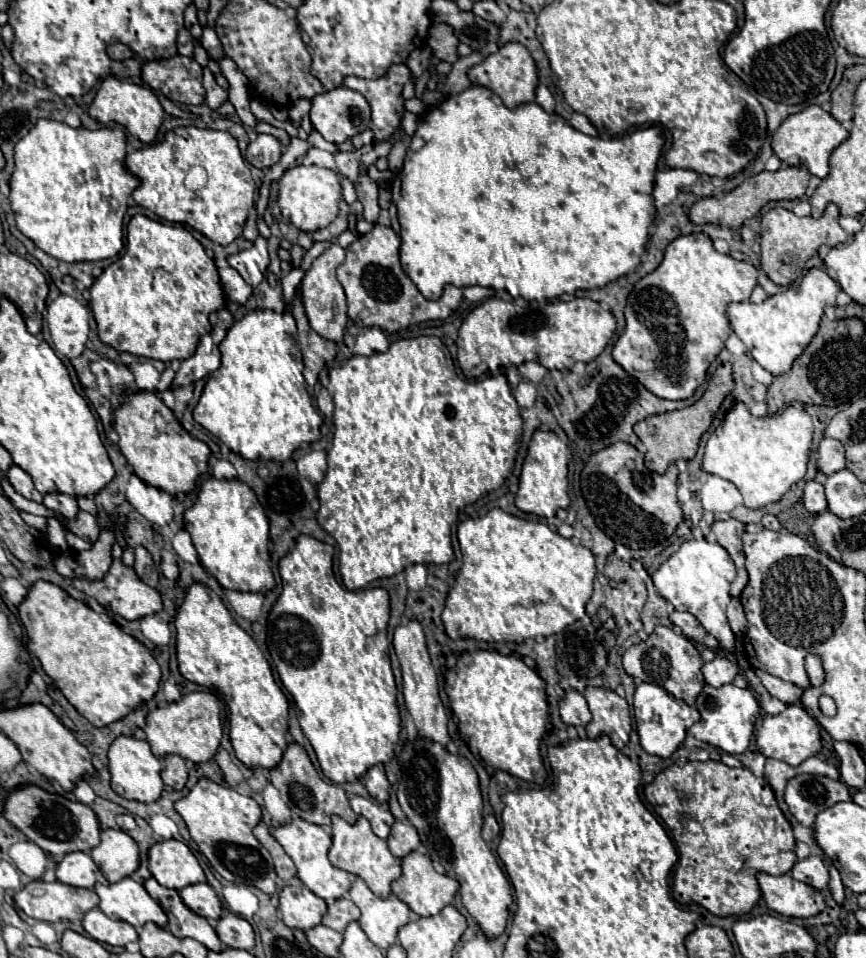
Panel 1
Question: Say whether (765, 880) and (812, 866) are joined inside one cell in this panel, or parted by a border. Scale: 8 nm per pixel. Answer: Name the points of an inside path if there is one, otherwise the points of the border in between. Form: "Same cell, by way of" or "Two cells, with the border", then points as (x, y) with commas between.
Two cells, with the border (790, 873), (795, 879), (824, 892)

